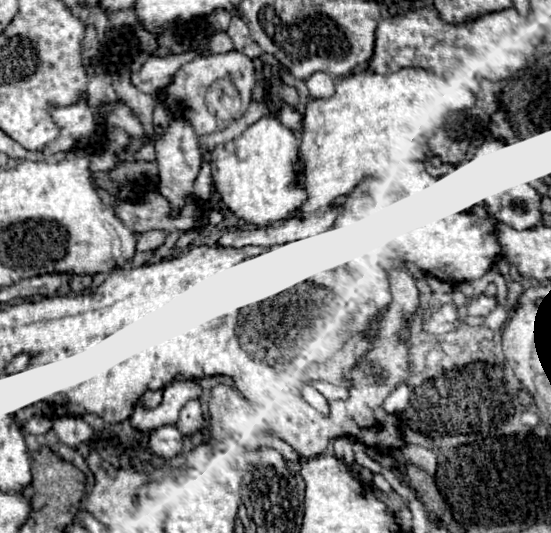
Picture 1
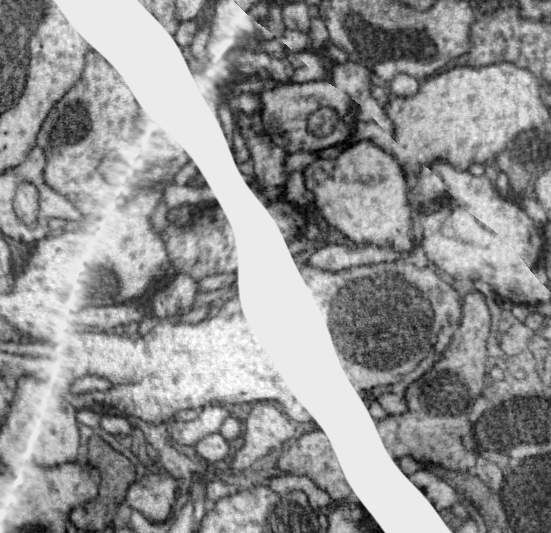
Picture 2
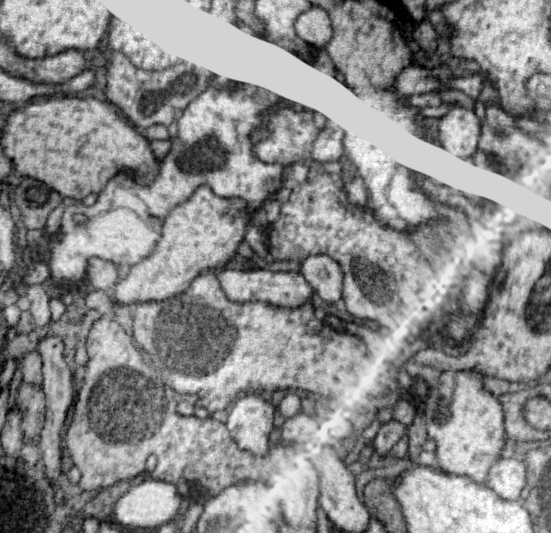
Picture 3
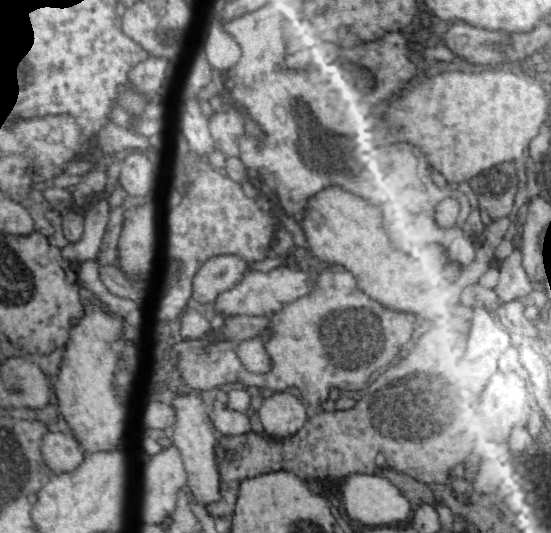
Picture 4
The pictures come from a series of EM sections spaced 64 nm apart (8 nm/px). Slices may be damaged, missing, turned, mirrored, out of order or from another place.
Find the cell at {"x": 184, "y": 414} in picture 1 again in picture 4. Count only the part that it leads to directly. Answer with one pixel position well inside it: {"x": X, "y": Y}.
{"x": 239, "y": 400}

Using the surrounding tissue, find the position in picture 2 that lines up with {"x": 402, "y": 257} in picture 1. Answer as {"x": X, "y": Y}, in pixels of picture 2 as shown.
{"x": 477, "y": 277}

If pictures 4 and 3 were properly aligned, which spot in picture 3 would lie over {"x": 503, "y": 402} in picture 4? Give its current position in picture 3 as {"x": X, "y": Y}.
{"x": 29, "y": 412}

